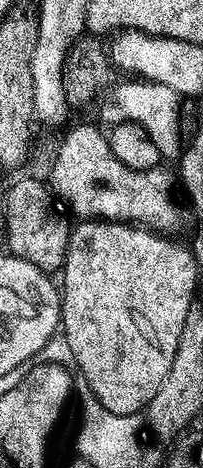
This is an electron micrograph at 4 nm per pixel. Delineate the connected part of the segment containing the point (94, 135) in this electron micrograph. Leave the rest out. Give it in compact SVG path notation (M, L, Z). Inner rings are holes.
M74 127L67 133L66 140L59 145L58 152L54 155L54 164L50 167L48 187L59 200L62 198L63 201L70 206L71 212L69 211L69 214L71 216L73 216L72 214L78 215L74 217L77 217L79 220L85 221L87 219L100 219L108 223L128 223L136 227L145 227L147 231L155 233L174 233L170 231L178 231L182 227L182 211L178 208L177 201L174 200L174 187L176 191L176 179L175 176L173 179L168 172L162 170L163 168L161 166L153 167L147 171L133 171L132 169L128 169L124 165L120 165L120 161L116 161L116 153L112 153L112 149L110 148L110 140L105 134L103 134L103 132L101 135L101 133L94 127Z

